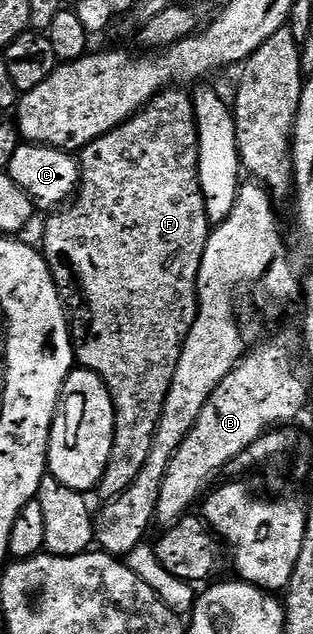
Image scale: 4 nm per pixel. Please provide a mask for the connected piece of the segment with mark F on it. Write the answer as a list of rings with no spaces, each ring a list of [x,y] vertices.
[[[168,88],[152,98],[143,109],[138,110],[135,115],[129,120],[125,120],[117,128],[113,128],[105,136],[101,136],[97,140],[93,140],[87,146],[83,147],[82,150],[78,151],[77,157],[79,159],[79,188],[77,191],[77,197],[70,204],[64,205],[62,208],[56,209],[54,213],[50,215],[51,218],[47,222],[47,227],[43,230],[43,246],[41,245],[41,253],[47,262],[53,268],[59,268],[59,266],[67,266],[71,264],[75,278],[79,281],[79,286],[83,289],[83,298],[87,301],[87,314],[91,317],[91,324],[89,326],[89,336],[81,341],[78,341],[75,350],[76,363],[84,370],[91,370],[94,374],[98,374],[99,378],[104,384],[107,385],[107,391],[109,396],[113,400],[113,408],[115,409],[115,431],[113,432],[113,452],[109,452],[109,464],[105,464],[105,476],[101,476],[97,487],[97,494],[103,497],[103,500],[112,500],[120,497],[122,493],[126,492],[127,489],[136,480],[137,475],[141,473],[141,468],[145,468],[145,460],[149,460],[149,448],[153,448],[153,436],[157,432],[157,424],[161,420],[161,412],[163,411],[163,405],[165,404],[165,396],[169,396],[169,384],[173,384],[173,372],[177,372],[177,360],[181,360],[181,352],[183,351],[183,345],[185,340],[189,336],[189,332],[193,328],[195,323],[195,317],[199,311],[199,269],[201,268],[201,260],[205,256],[205,244],[207,243],[207,237],[212,232],[213,224],[207,219],[207,209],[205,208],[205,200],[203,199],[203,189],[199,183],[199,129],[195,123],[195,104],[190,93],[186,94],[186,89],[183,88]]]

